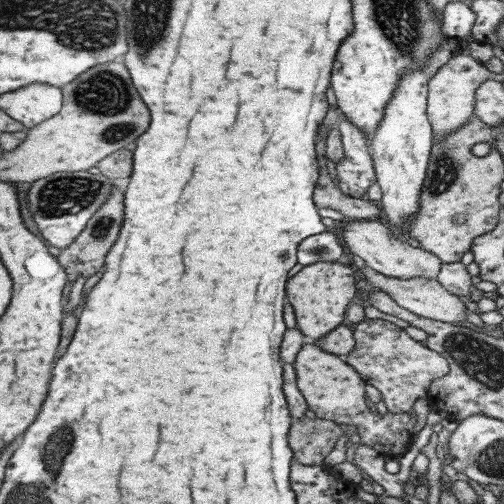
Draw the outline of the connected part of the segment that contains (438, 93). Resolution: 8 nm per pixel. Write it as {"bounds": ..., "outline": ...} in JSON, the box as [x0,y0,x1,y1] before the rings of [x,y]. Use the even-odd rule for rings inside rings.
{"bounds":[426,56,497,141],"outline":[[[454,56],[446,62],[428,82],[426,114],[436,141],[444,141],[446,137],[462,128],[474,115],[476,89],[486,79],[497,78],[485,65],[480,64],[473,56]]]}

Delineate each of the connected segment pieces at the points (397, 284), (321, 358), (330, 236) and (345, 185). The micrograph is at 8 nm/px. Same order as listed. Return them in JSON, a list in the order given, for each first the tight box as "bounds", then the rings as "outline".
[{"bounds":[360,267,467,325],"outline":[[[369,267],[362,268],[360,271],[366,277],[366,281],[376,287],[376,290],[388,293],[398,305],[414,314],[455,325],[466,320],[467,308],[464,301],[458,295],[452,294],[446,287],[442,287],[440,282],[424,278],[403,280],[386,277]]]},{"bounds":[295,344,417,457],"outline":[[[305,344],[295,365],[298,385],[302,389],[306,404],[316,413],[317,418],[356,426],[357,434],[361,438],[360,444],[374,447],[384,456],[400,457],[409,450],[417,418],[410,413],[387,413],[382,414],[382,417],[380,414],[373,414],[366,405],[364,378],[349,362],[338,358],[334,353],[320,350],[318,345]]]},{"bounds":[299,230,350,267],"outline":[[[331,230],[302,240],[299,249],[299,262],[303,267],[316,264],[316,262],[338,262],[349,264],[350,257],[342,244],[338,232]]]},{"bounds":[335,116,377,198],"outline":[[[344,116],[340,117],[337,126],[345,151],[342,162],[335,164],[340,179],[338,188],[346,196],[363,198],[366,190],[377,183],[369,147],[370,138]]]}]

